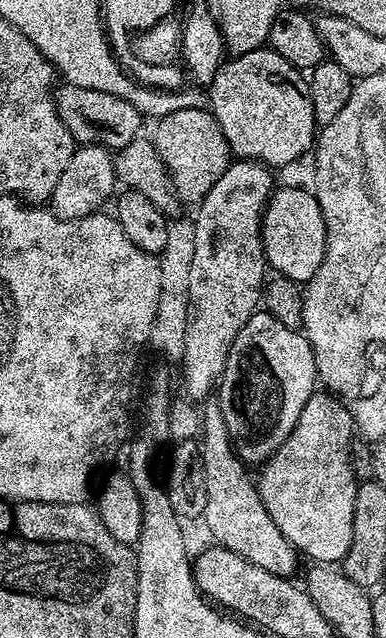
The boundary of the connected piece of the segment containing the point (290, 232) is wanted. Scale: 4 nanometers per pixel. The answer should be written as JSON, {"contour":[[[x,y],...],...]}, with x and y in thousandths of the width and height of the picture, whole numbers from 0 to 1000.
{"contour":[[[710,293],[676,335],[676,378],[687,412],[715,431],[772,442],[801,440],[826,423],[842,397],[842,350],[819,306],[795,298]]]}

